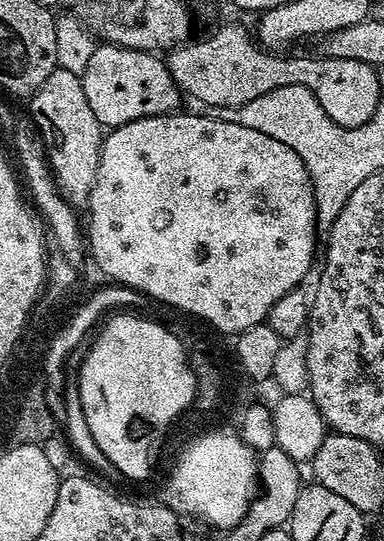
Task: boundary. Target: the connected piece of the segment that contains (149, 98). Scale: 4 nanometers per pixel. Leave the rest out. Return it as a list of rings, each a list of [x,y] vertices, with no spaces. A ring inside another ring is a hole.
[[[100,43],[93,50],[93,58],[89,58],[89,66],[81,79],[85,98],[93,114],[97,114],[97,122],[107,130],[119,128],[137,118],[166,116],[180,107],[181,91],[170,76],[167,61],[153,52]]]

